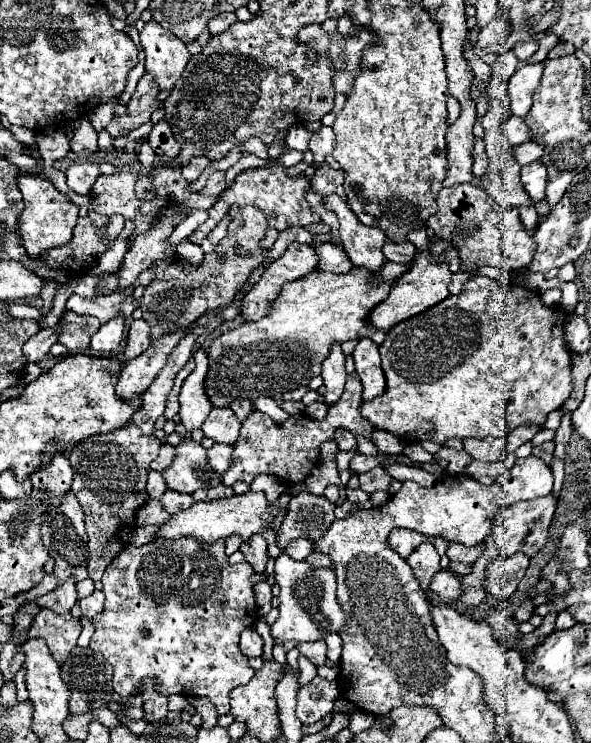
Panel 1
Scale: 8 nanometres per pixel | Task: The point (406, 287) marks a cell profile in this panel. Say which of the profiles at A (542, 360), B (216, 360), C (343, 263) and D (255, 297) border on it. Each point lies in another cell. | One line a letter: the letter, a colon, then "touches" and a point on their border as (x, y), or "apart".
A: touches (417, 313)
B: touches (373, 307)
C: apart
D: apart

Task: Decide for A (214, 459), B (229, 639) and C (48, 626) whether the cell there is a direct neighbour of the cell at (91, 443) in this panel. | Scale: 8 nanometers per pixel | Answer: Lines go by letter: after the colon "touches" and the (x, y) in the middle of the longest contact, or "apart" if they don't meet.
A: apart
B: touches (110, 562)
C: apart

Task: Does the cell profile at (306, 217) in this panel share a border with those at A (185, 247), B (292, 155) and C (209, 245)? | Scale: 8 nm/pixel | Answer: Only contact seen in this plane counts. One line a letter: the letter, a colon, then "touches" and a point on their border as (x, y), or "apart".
A: touches (192, 242)
B: touches (280, 164)
C: touches (212, 229)

